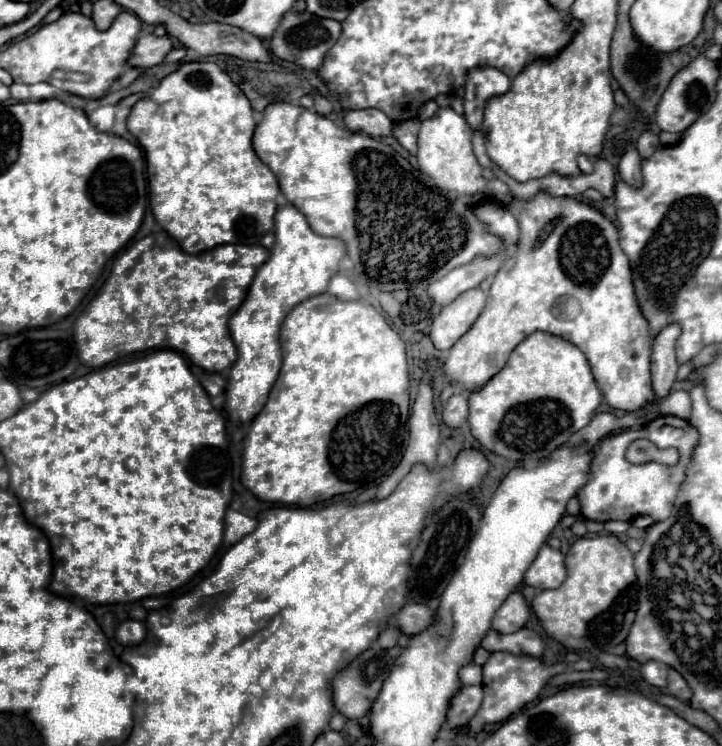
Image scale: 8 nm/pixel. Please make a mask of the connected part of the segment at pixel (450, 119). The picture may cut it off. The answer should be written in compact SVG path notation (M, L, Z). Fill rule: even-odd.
M439 107L433 117L421 121L417 161L419 169L427 173L435 181L435 185L445 191L455 191L459 195L485 193L487 181L483 177L483 167L477 163L471 147L471 129L465 119L451 107Z

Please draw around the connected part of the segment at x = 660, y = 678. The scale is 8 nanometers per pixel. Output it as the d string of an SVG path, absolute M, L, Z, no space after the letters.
M647 661L639 667L639 673L641 677L655 685L655 687L665 687L667 685L667 665L661 663L661 661Z

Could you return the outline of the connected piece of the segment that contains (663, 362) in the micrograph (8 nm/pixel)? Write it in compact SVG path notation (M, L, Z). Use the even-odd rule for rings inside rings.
M677 323L665 325L653 341L653 355L651 355L651 381L655 395L661 399L671 391L671 385L677 377L677 359L675 359L675 343L681 335L681 327Z

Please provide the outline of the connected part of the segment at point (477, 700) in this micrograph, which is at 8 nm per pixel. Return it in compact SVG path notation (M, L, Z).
M461 685L461 689L451 697L445 725L451 729L467 725L481 707L481 701L483 701L483 689L479 685Z

